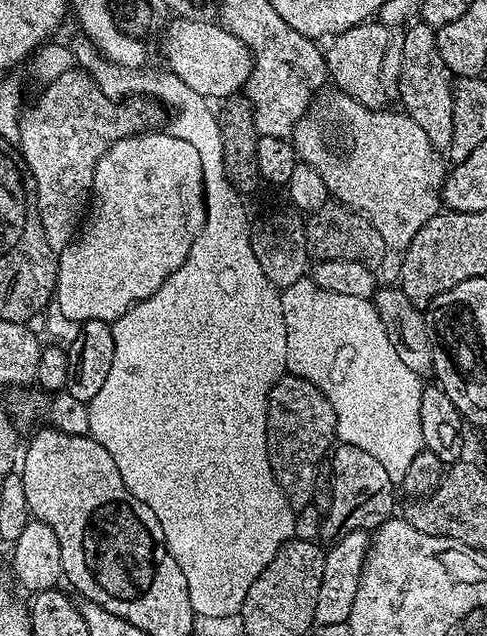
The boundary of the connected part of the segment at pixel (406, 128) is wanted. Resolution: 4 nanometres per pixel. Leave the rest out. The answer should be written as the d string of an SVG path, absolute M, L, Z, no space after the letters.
M338 87L322 90L307 108L307 114L295 125L290 142L295 146L295 156L309 163L309 167L321 174L328 194L340 205L360 213L385 239L388 250L402 251L413 243L413 235L429 223L441 211L443 205L443 184L449 169L437 150L429 143L429 135L413 123L413 119L402 111L394 113L391 107L370 109Z

